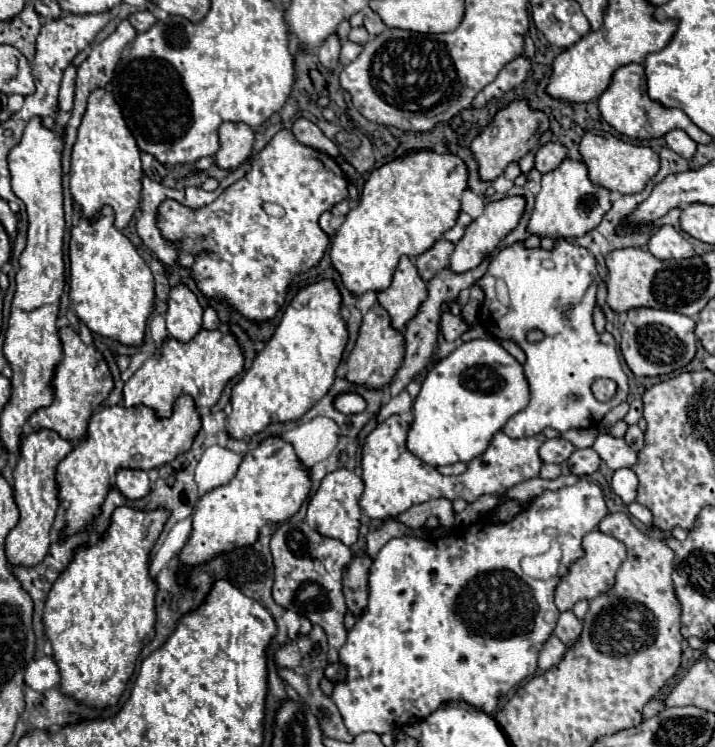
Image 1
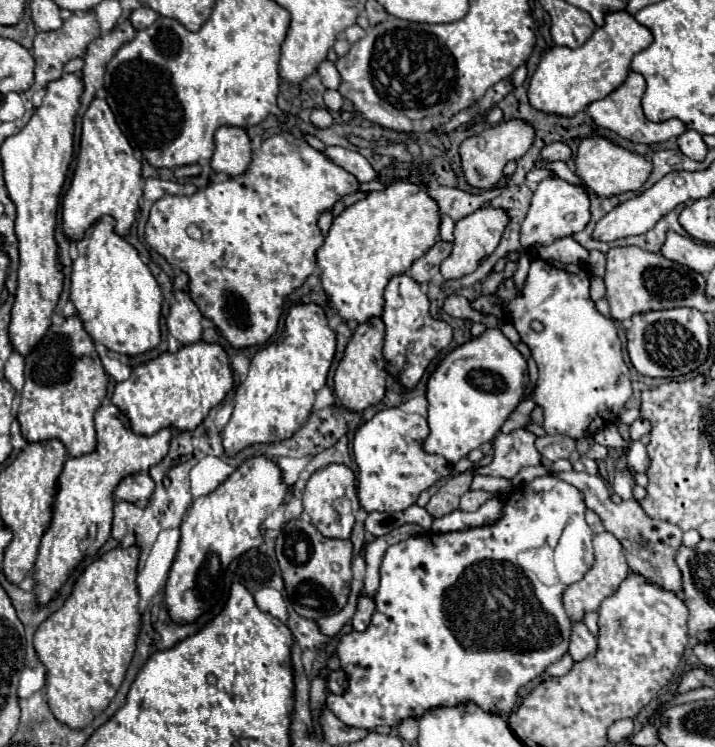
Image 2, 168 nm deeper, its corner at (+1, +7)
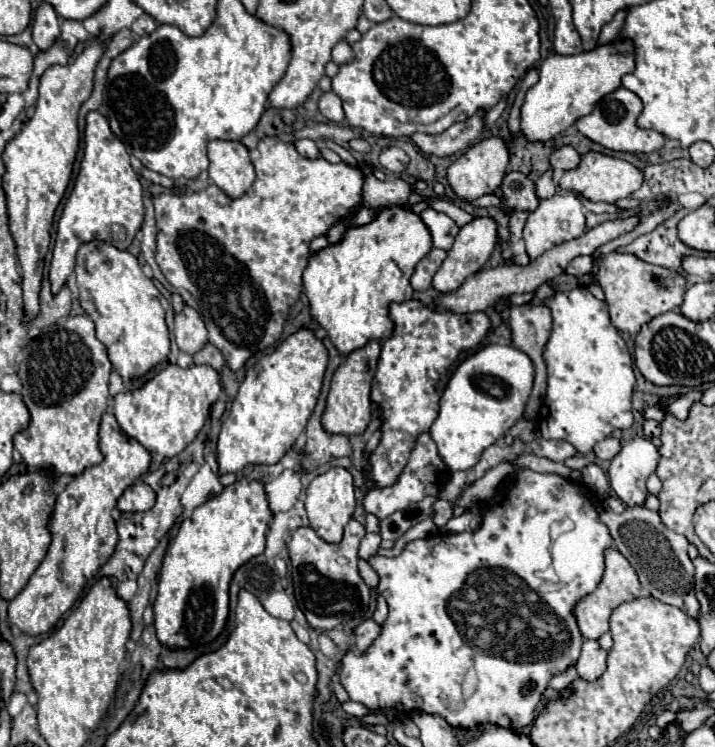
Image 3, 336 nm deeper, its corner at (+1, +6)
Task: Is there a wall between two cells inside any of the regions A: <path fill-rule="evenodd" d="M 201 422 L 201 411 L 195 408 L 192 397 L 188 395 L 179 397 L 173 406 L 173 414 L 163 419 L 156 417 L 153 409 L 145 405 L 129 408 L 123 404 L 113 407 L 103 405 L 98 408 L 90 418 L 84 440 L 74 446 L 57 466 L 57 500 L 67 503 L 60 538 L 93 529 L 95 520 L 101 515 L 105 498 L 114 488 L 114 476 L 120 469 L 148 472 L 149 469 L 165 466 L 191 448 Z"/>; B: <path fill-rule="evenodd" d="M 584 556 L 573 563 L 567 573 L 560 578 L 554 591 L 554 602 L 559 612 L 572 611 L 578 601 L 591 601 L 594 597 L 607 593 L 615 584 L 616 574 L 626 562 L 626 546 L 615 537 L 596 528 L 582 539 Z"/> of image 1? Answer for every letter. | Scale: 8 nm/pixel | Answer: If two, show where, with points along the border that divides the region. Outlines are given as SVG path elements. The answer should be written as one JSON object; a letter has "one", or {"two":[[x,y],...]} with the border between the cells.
{"A":"one","B":"one"}

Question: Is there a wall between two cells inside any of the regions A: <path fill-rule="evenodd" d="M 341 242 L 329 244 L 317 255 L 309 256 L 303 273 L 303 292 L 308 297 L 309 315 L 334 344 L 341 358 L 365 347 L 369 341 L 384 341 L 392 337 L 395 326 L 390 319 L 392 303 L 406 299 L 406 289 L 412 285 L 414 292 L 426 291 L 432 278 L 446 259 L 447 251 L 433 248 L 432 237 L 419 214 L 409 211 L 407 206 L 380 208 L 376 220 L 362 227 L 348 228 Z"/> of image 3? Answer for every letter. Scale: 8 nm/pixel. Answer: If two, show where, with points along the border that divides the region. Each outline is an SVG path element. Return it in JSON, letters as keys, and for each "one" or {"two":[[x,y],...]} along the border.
{"A":{"two":[[433,248],[417,263],[409,278],[410,284]]}}

